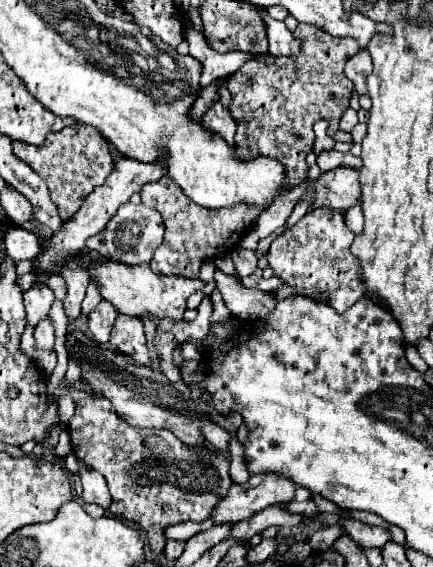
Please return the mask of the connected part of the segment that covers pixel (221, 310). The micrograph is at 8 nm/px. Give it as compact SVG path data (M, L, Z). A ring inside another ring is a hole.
M217 289L211 293L211 301L213 301L213 317L211 317L211 323L219 323L219 321L227 319L229 311L225 309L225 303L223 303L221 293Z

